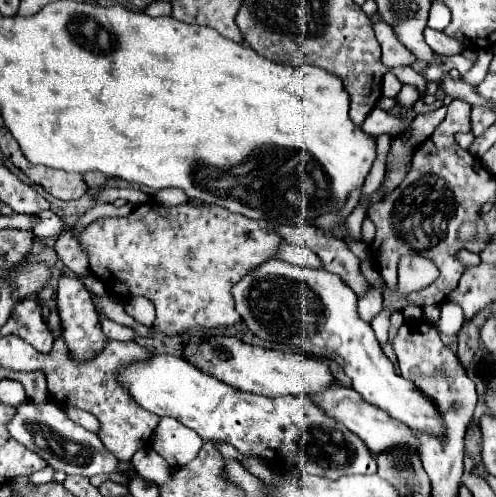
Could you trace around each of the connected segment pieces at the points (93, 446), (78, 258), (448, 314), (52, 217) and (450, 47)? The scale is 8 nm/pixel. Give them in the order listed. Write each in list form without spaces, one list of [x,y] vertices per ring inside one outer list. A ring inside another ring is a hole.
[[[31,400],[21,402],[15,406],[15,416],[7,424],[9,434],[21,442],[31,452],[43,456],[53,470],[61,470],[65,474],[79,474],[79,476],[97,476],[97,474],[113,474],[117,472],[119,460],[107,452],[101,444],[97,434],[87,432],[83,426],[67,420],[67,414],[57,408],[55,404],[33,404]]]
[[[67,230],[65,234],[59,236],[57,240],[57,256],[61,258],[61,262],[75,274],[79,274],[79,278],[83,278],[85,274],[89,274],[89,262],[87,262],[87,254],[81,250],[79,240],[71,236],[71,230]]]
[[[443,302],[441,304],[441,318],[439,318],[439,324],[437,324],[439,334],[453,336],[461,330],[461,324],[463,324],[463,310],[457,304]]]
[[[47,210],[47,212],[37,212],[35,216],[39,218],[39,220],[33,224],[33,234],[35,234],[35,236],[47,238],[47,236],[55,236],[55,234],[61,232],[63,220],[61,220],[57,214],[53,214],[51,210]]]
[[[430,27],[425,28],[423,35],[425,42],[440,55],[452,56],[460,54],[466,48],[464,44],[446,36],[442,31]]]

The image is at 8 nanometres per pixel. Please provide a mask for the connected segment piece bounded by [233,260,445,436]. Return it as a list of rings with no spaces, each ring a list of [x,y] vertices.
[[[269,260],[251,270],[233,286],[235,308],[249,330],[269,342],[303,348],[307,354],[335,360],[351,378],[353,388],[369,404],[385,410],[413,432],[445,436],[439,410],[409,380],[395,374],[393,364],[383,354],[373,328],[357,314],[355,292],[327,270],[309,270],[285,260]]]

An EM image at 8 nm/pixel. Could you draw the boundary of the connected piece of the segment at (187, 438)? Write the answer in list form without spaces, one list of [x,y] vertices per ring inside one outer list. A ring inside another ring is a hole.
[[[161,418],[155,430],[153,446],[159,452],[159,456],[163,456],[171,466],[175,464],[183,466],[197,456],[197,452],[203,446],[203,440],[199,440],[197,432],[193,432],[191,428],[185,428],[177,420]]]

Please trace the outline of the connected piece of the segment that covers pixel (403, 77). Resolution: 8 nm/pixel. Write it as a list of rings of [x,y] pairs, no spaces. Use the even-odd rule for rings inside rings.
[[[399,66],[399,68],[397,68],[397,76],[399,76],[399,80],[405,82],[405,84],[417,84],[417,90],[419,90],[421,96],[427,94],[427,80],[425,80],[421,74],[417,74],[413,68],[409,68],[409,66]]]

